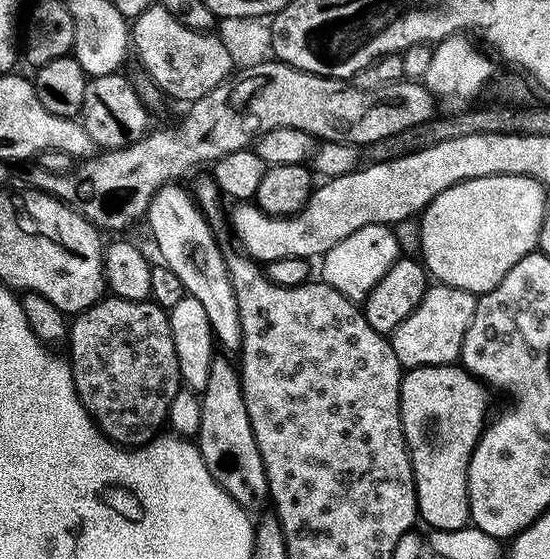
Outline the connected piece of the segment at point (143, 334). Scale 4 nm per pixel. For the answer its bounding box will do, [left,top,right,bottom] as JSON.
[69,297,183,447]

